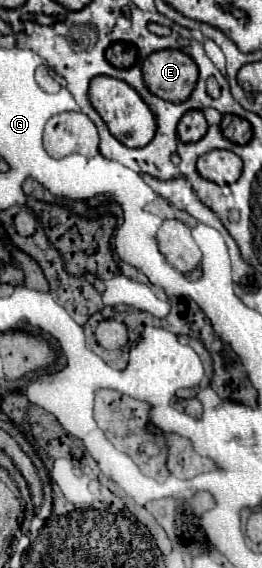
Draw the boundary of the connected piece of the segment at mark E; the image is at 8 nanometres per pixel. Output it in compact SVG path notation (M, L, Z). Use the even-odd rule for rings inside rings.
M158 50L142 62L144 84L168 102L184 102L198 80L198 66L180 50Z

